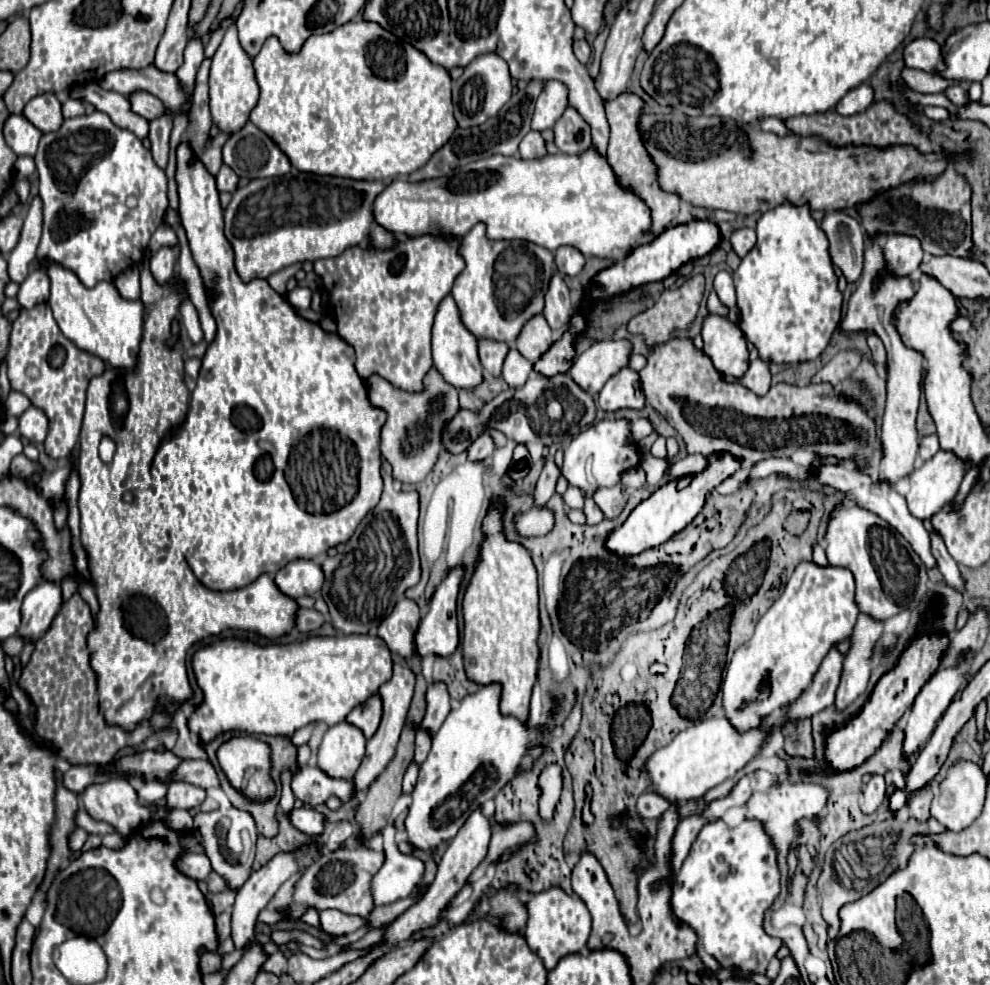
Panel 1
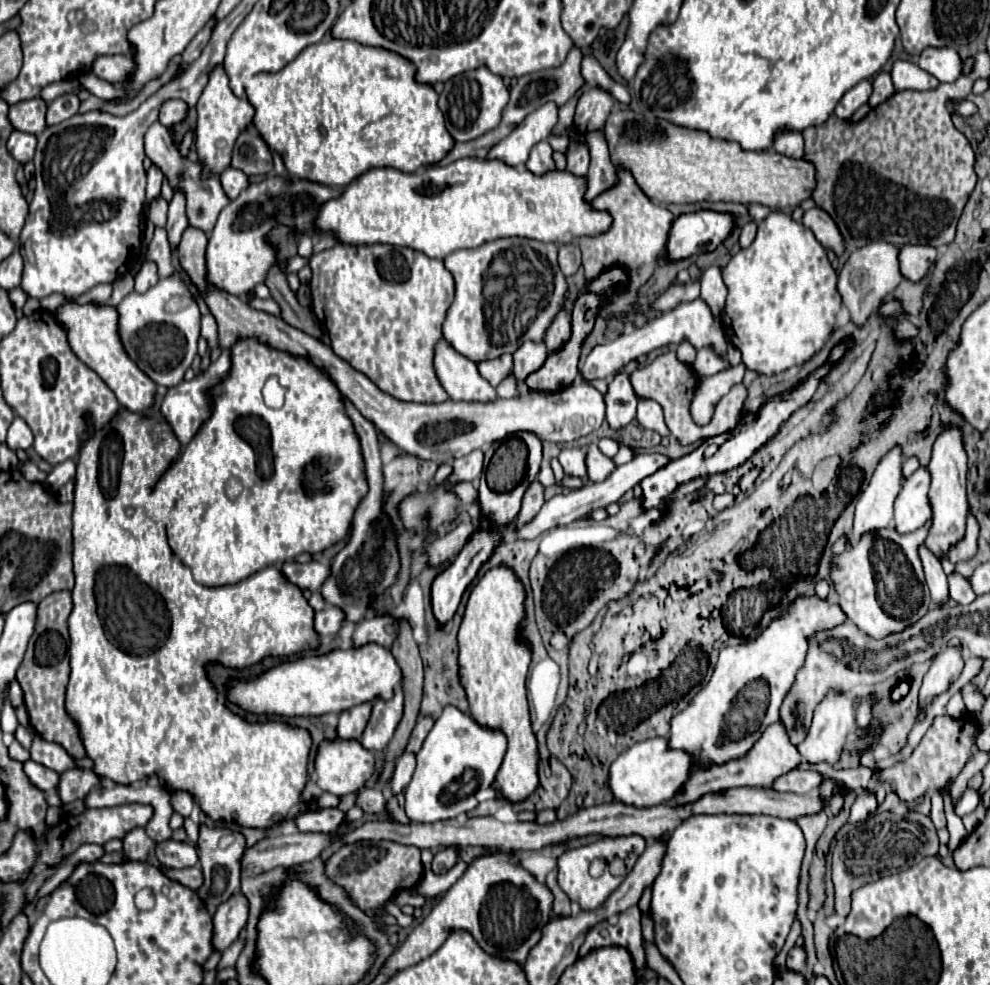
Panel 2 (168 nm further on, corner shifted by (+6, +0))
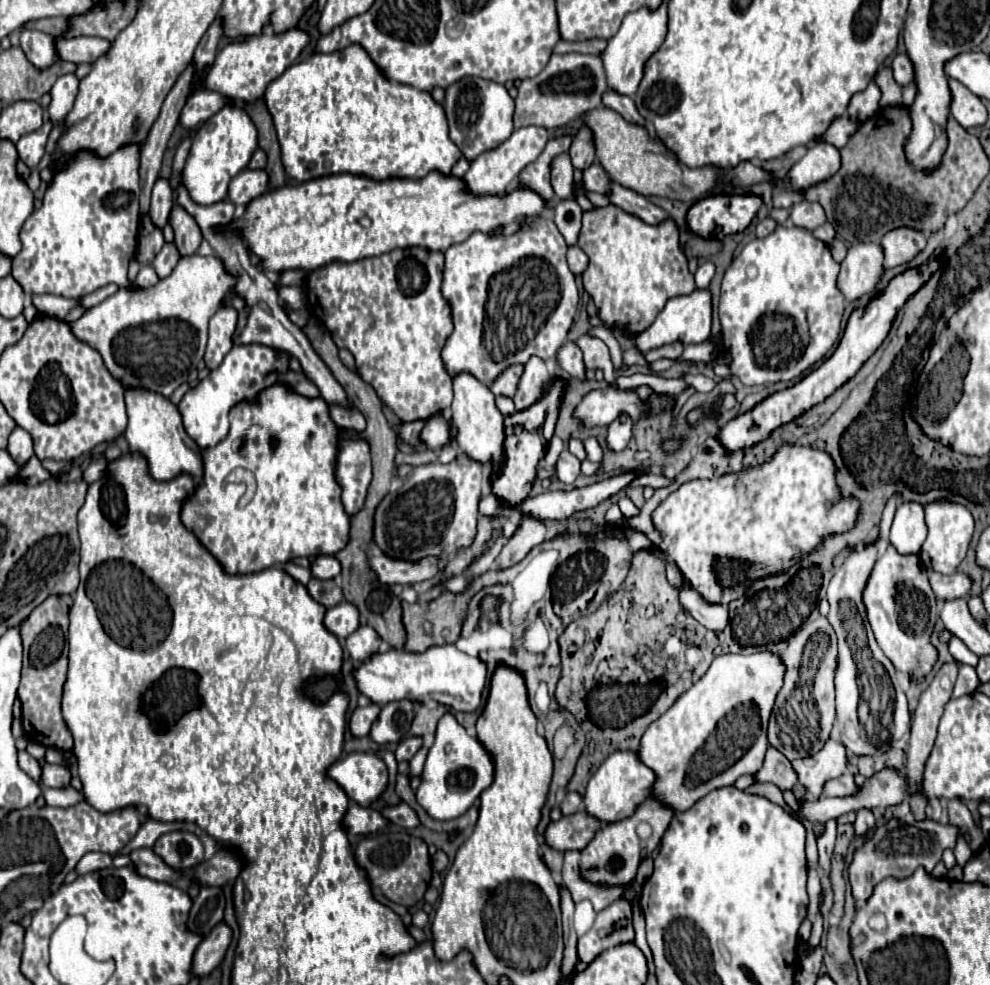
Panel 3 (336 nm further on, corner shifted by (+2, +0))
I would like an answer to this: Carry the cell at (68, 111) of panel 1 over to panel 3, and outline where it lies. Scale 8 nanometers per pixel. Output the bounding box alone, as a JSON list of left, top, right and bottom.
[49,74,79,122]

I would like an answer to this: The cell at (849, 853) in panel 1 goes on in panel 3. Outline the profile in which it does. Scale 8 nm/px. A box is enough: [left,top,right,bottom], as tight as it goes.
[849,818,959,910]

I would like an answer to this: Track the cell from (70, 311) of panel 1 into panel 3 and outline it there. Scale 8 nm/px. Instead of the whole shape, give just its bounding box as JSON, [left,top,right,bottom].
[125,386,201,480]

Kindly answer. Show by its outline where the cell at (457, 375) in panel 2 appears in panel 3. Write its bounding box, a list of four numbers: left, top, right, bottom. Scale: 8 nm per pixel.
[451,372,503,470]

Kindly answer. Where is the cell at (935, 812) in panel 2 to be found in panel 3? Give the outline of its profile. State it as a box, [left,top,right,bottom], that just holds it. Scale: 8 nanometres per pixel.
[955,832,973,866]

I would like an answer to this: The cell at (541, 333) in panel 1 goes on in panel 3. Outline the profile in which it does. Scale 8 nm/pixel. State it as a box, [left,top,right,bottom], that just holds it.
[513,356,549,410]

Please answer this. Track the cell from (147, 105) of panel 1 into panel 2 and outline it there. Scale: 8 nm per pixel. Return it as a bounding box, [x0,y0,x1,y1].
[159,100,189,126]

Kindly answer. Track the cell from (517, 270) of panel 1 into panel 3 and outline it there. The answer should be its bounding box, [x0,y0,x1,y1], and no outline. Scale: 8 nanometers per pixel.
[443,210,579,384]

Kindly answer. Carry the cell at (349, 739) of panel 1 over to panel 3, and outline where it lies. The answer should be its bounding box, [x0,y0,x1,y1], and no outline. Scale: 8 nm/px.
[327,752,387,806]

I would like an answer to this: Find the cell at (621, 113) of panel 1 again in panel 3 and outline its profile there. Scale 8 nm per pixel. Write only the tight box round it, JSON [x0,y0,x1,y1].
[579,206,695,334]

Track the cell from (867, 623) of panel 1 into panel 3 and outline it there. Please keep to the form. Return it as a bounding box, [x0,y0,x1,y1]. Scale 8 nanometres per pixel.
[793,736,847,798]

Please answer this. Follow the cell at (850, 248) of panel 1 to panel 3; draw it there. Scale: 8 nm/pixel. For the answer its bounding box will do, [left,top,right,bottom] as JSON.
[789,200,827,232]

